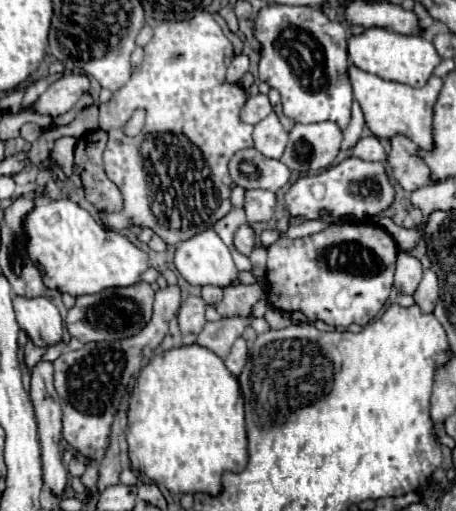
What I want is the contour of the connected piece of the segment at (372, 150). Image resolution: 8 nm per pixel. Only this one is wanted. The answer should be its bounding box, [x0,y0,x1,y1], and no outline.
[353,137,385,161]

